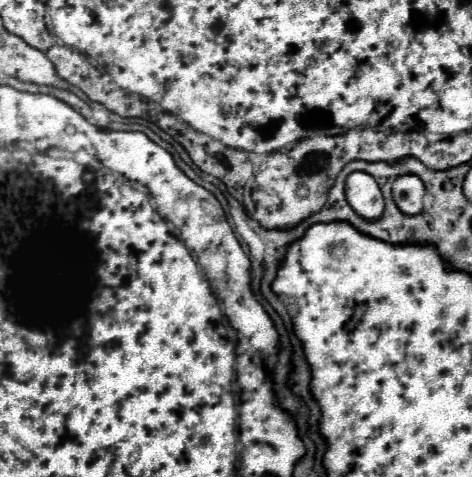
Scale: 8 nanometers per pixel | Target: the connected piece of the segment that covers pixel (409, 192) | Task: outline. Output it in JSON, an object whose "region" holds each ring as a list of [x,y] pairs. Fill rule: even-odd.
{"region":[[[398,176],[392,184],[392,198],[396,206],[404,214],[420,214],[422,212],[422,198],[424,198],[424,184],[418,176]]]}

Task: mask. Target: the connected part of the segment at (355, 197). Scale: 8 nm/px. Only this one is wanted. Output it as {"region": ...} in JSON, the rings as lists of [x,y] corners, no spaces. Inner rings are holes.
{"region":[[[352,172],[346,180],[346,200],[366,220],[376,220],[384,210],[382,190],[366,172]]]}

